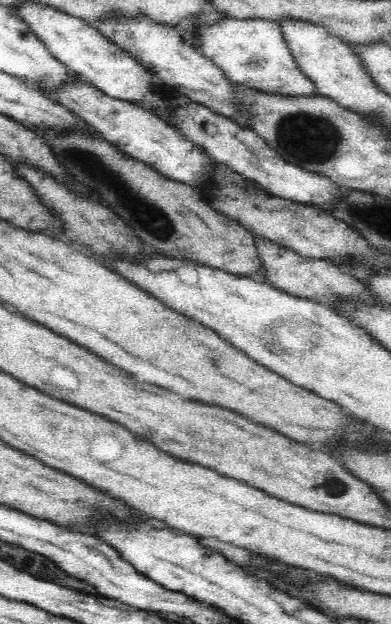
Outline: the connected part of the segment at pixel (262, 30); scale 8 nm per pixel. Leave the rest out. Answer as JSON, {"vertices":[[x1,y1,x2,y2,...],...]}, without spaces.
{"vertices":[[219,18,211,24,193,24,193,39,201,54,215,63,227,81,244,84,267,94,311,96,317,94,313,81,298,67,281,37,275,21,259,18]]}

